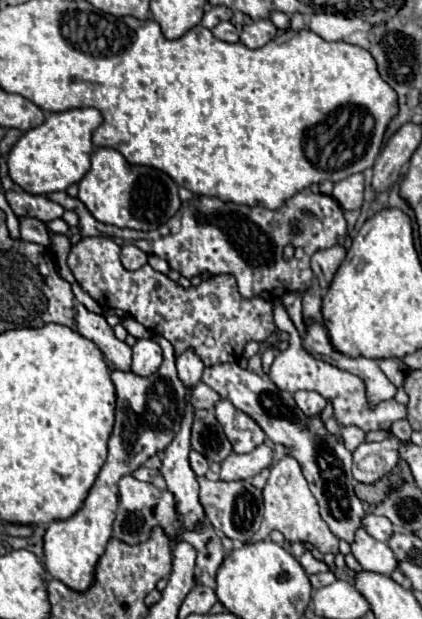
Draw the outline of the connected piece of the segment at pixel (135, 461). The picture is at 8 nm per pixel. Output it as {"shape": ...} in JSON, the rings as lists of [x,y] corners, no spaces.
{"shape":[[[163,350],[163,366],[151,378],[141,378],[133,372],[123,372],[111,368],[111,382],[115,384],[117,408],[115,426],[109,438],[109,456],[83,504],[83,508],[69,520],[55,520],[45,532],[45,568],[47,572],[69,584],[69,588],[89,588],[93,582],[93,568],[105,552],[111,538],[111,524],[115,520],[115,510],[119,506],[119,478],[145,464],[147,458],[165,450],[177,436],[183,414],[185,414],[185,394],[187,388],[177,376],[173,350]]]}

